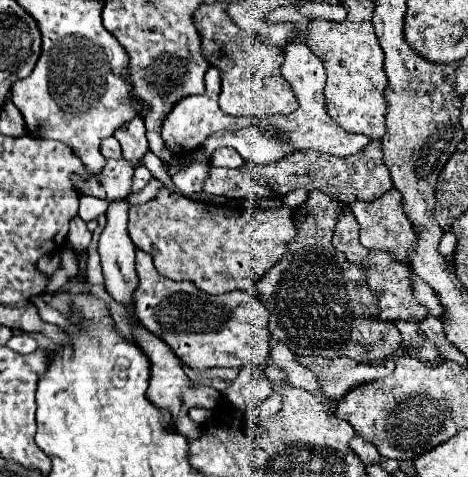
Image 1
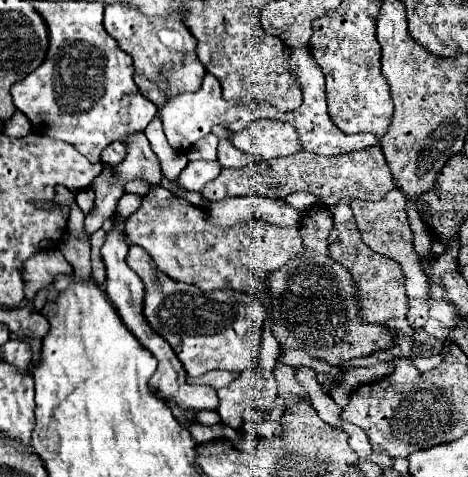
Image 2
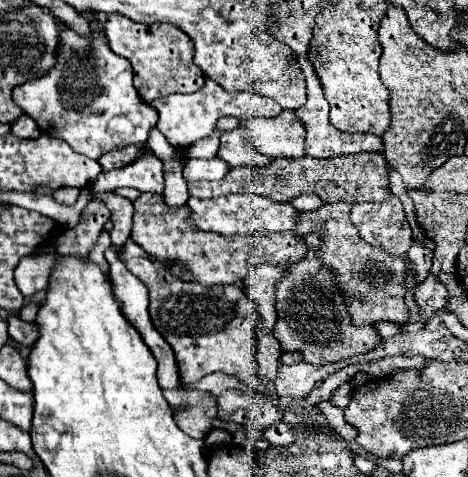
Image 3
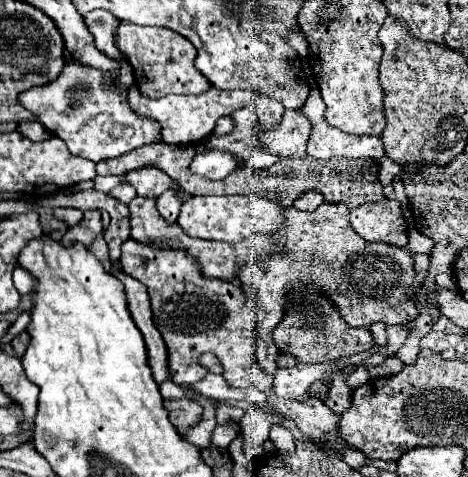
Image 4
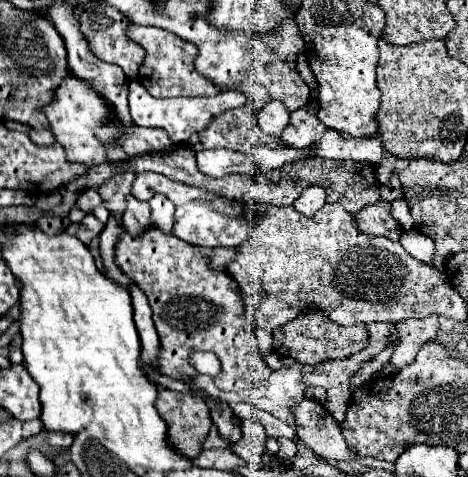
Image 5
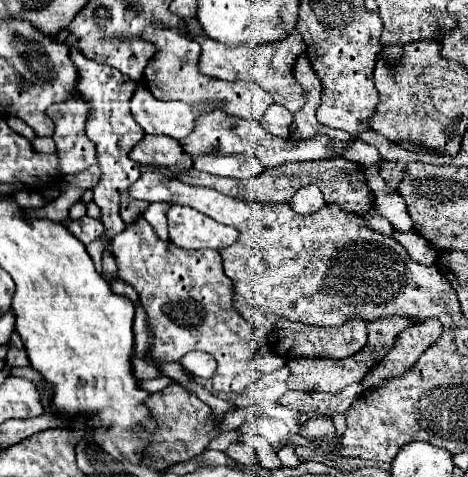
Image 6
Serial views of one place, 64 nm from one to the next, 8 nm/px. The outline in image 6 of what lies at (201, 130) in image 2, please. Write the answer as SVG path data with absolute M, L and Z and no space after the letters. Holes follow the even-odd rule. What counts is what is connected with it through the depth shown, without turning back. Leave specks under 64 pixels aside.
M138 88L130 100L130 108L136 122L142 126L146 134L164 134L174 140L182 140L192 132L196 118L204 112L212 112L216 106L214 104L190 106L184 102L162 102L156 100L148 90Z

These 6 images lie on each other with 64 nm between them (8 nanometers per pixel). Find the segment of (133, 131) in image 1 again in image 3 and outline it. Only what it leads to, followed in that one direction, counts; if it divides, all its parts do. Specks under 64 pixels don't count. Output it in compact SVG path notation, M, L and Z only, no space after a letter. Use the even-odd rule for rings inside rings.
M144 152L134 164L122 168L122 170L112 170L112 172L102 172L94 184L94 192L112 192L120 186L130 186L140 192L156 192L162 194L164 190L164 176L162 176L162 162L152 154Z

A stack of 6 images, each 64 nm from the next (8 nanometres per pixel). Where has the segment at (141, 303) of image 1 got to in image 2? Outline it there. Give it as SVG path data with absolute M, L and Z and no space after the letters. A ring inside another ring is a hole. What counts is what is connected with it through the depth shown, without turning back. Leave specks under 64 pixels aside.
M130 244L128 248L128 264L146 286L146 320L152 330L172 346L190 378L198 378L210 370L230 370L242 374L258 366L260 330L266 314L264 306L254 296L250 304L248 294L230 288L202 292L196 286L176 282L170 276L164 276L164 272L152 264L152 258L136 244Z

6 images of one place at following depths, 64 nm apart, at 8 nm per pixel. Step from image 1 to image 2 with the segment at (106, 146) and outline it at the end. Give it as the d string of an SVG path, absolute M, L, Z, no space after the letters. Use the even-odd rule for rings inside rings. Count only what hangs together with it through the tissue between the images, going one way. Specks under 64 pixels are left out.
M114 142L114 144L110 144L110 146L102 152L102 162L116 166L116 164L120 164L120 162L124 160L124 152L126 152L124 142Z

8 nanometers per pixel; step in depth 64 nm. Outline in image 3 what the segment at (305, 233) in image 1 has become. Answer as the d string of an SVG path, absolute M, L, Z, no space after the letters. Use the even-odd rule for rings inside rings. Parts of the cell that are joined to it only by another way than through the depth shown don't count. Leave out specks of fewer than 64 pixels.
M308 236L306 244L310 248L306 258L288 268L288 274L278 282L276 290L278 322L274 326L274 336L282 352L300 352L304 362L324 366L376 348L376 344L382 342L376 328L356 328L350 322L344 298L334 284L336 276L320 264L316 256L320 236Z

